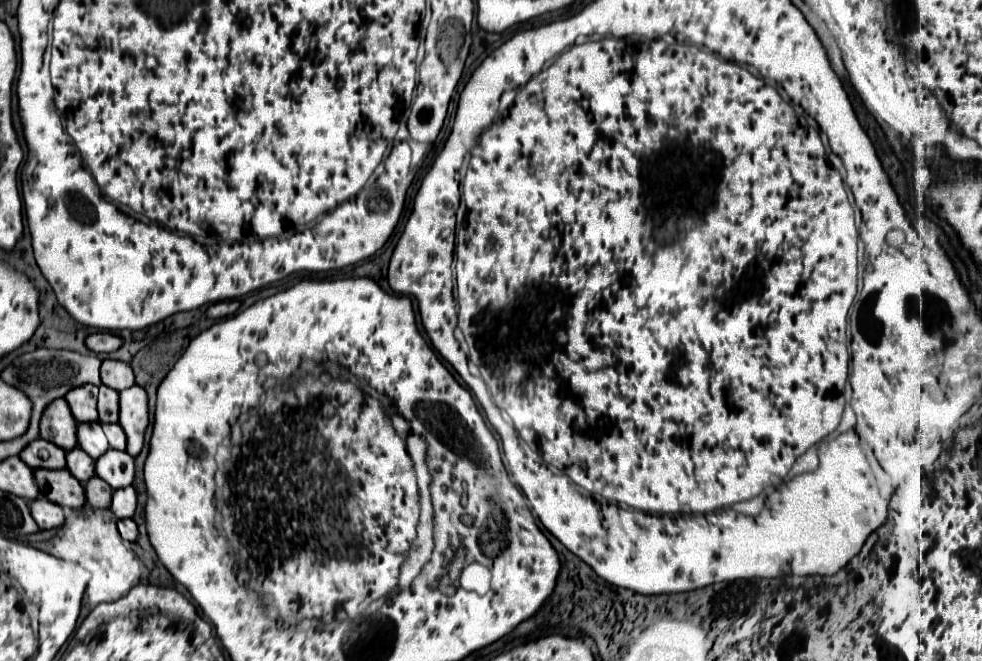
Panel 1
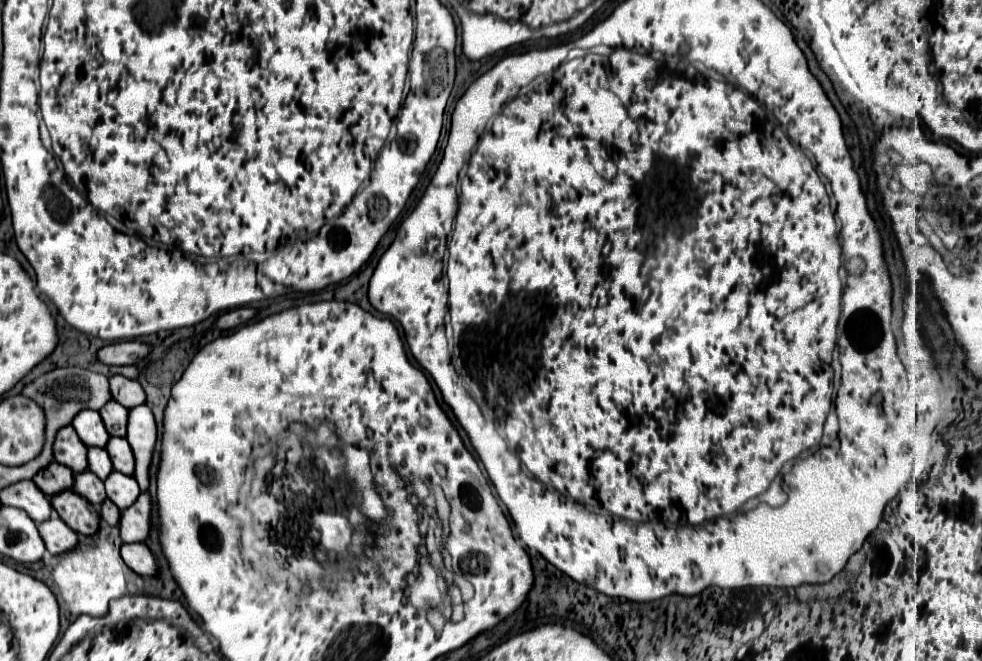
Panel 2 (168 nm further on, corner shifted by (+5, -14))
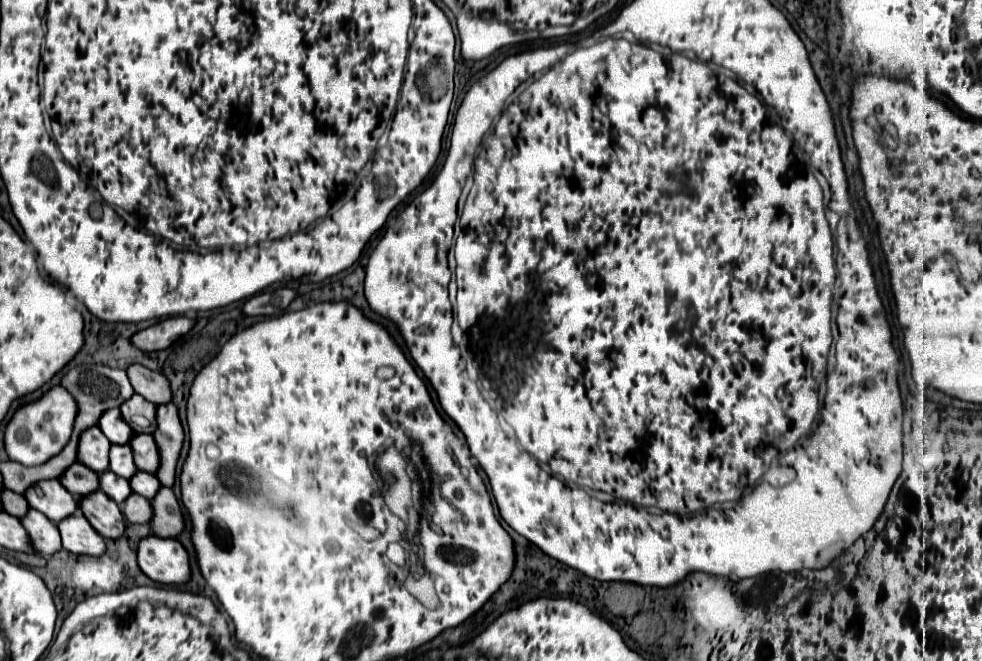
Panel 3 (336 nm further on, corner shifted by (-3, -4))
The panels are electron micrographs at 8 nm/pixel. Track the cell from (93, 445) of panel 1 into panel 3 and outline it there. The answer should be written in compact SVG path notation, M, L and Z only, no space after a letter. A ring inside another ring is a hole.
M112 446L112 450L110 450L110 470L116 476L122 476L126 480L130 480L138 472L130 446Z

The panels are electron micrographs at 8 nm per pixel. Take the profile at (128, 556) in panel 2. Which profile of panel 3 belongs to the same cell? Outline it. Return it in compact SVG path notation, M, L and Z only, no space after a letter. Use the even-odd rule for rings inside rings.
M144 538L138 546L138 564L158 584L186 584L192 574L190 556L174 538Z

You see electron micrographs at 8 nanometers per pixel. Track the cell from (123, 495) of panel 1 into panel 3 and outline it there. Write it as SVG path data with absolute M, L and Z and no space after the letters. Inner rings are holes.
M160 488L156 498L152 500L152 508L154 508L154 518L150 526L156 532L156 536L176 538L184 530L186 526L184 514L180 510L180 504L172 488Z

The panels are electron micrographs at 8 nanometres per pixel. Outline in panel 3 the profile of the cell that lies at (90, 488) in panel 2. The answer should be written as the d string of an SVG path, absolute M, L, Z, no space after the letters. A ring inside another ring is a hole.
M112 472L100 474L100 490L104 494L108 494L112 500L116 500L116 504L120 504L120 508L122 508L124 500L132 494L132 488L130 488L128 480L124 480L124 478L120 478Z

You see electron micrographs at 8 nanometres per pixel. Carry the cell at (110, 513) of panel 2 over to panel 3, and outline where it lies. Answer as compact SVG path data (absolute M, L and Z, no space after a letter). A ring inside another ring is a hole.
M132 494L124 504L124 516L132 524L150 524L152 516L154 516L152 504L148 504L148 500L144 496Z

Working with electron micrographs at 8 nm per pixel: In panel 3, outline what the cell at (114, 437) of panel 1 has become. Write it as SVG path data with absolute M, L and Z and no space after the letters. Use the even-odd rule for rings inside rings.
M136 434L130 442L134 450L136 466L144 472L156 474L156 468L160 468L160 454L156 448L156 440L152 434Z

